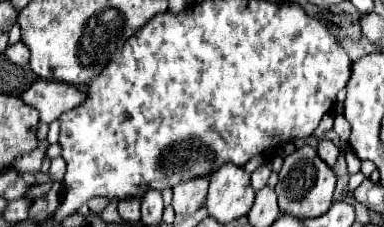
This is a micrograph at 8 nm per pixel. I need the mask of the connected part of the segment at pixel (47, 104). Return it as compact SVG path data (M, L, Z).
M35 81L21 99L39 111L39 119L43 123L51 123L59 119L61 113L73 109L81 103L83 91L69 83L55 83L55 81Z

